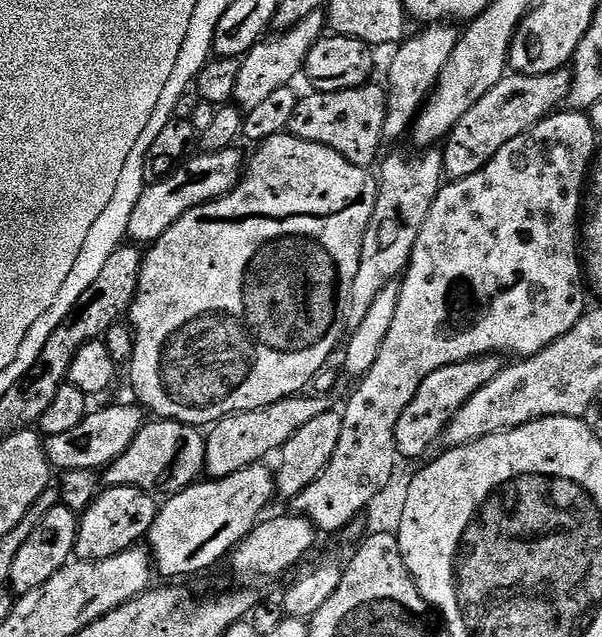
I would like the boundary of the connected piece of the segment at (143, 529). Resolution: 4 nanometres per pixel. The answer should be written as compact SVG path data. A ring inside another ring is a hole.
M131 486L103 489L81 515L78 524L77 557L83 562L103 562L106 558L131 549L135 544L141 543L138 542L141 538L143 541L149 535L159 509L159 503L143 490Z

